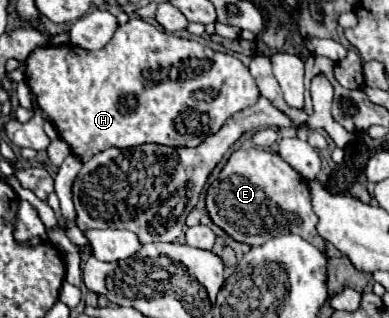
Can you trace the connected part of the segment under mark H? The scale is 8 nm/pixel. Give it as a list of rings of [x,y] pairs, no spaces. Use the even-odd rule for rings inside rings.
[[[139,16],[119,26],[105,48],[97,52],[75,48],[73,44],[37,48],[27,58],[27,76],[59,76],[59,102],[37,102],[37,106],[43,110],[43,116],[53,122],[71,152],[83,162],[113,146],[129,148],[153,142],[173,148],[195,148],[209,134],[215,134],[227,118],[253,106],[259,98],[259,88],[239,58],[213,52],[201,42],[161,32]],[[63,76],[69,76],[67,84],[63,84]]]

